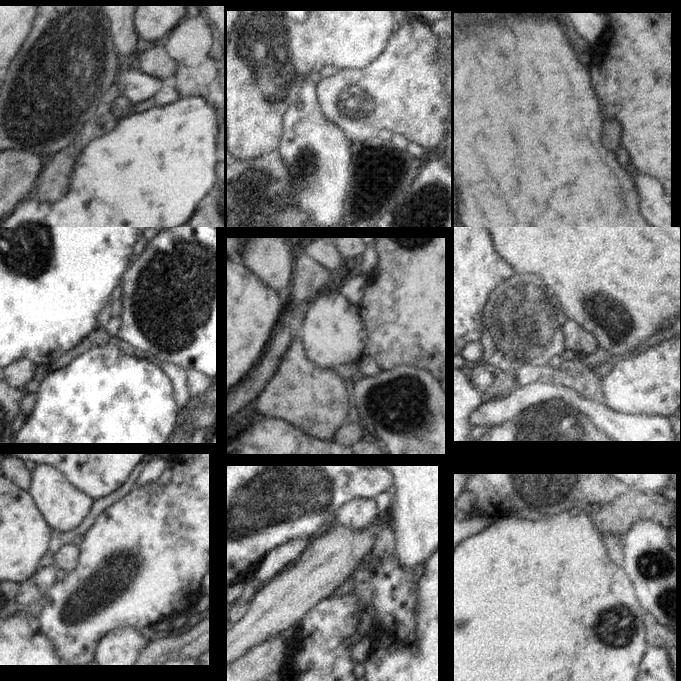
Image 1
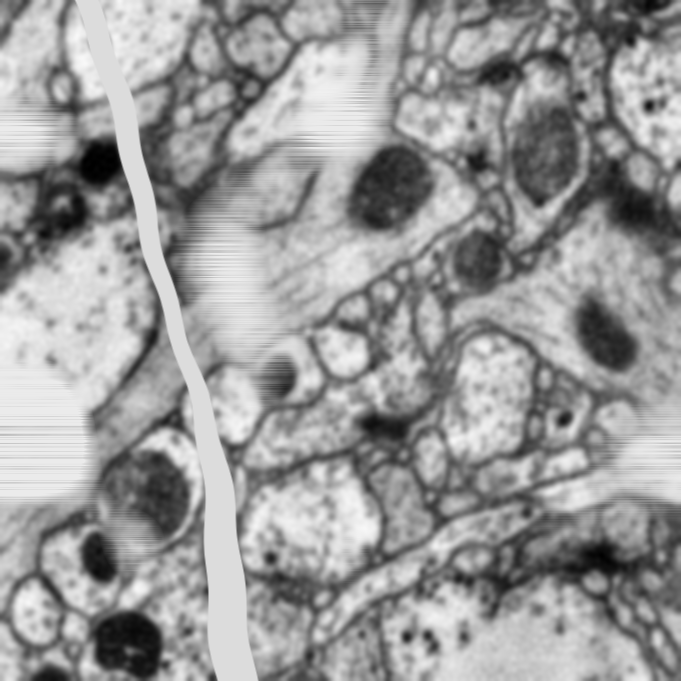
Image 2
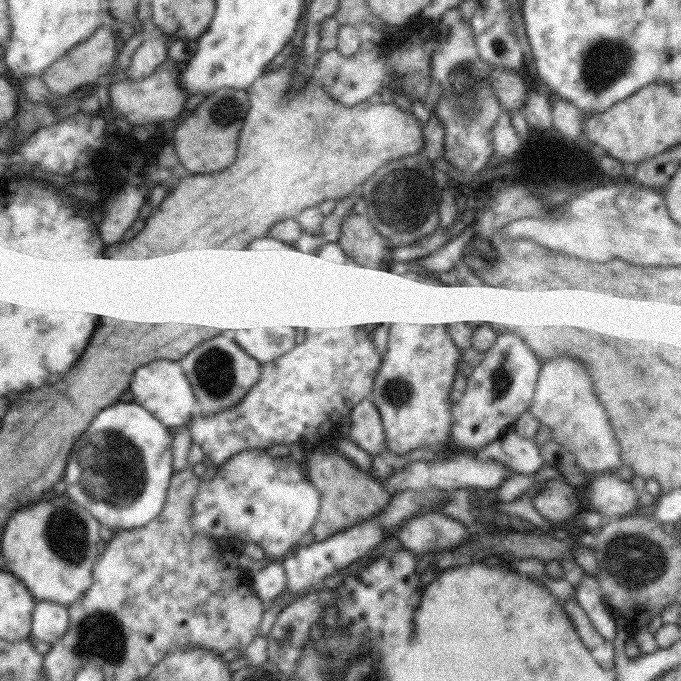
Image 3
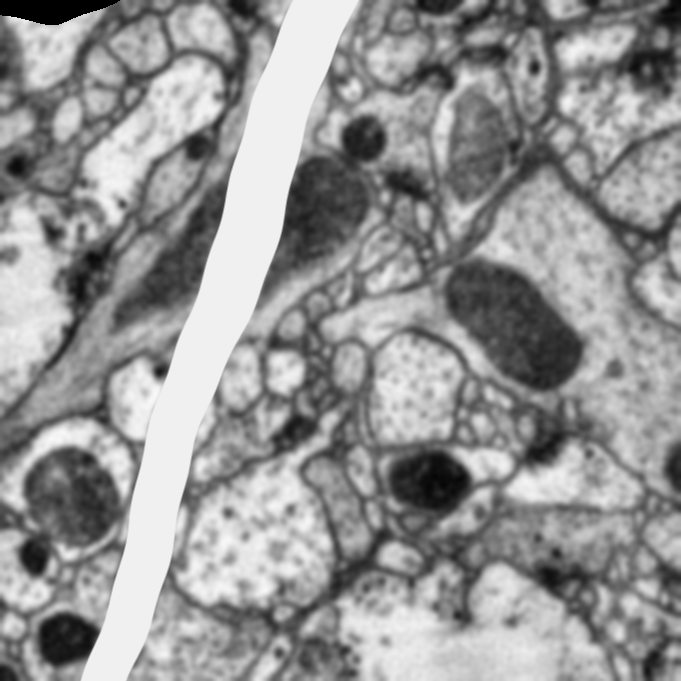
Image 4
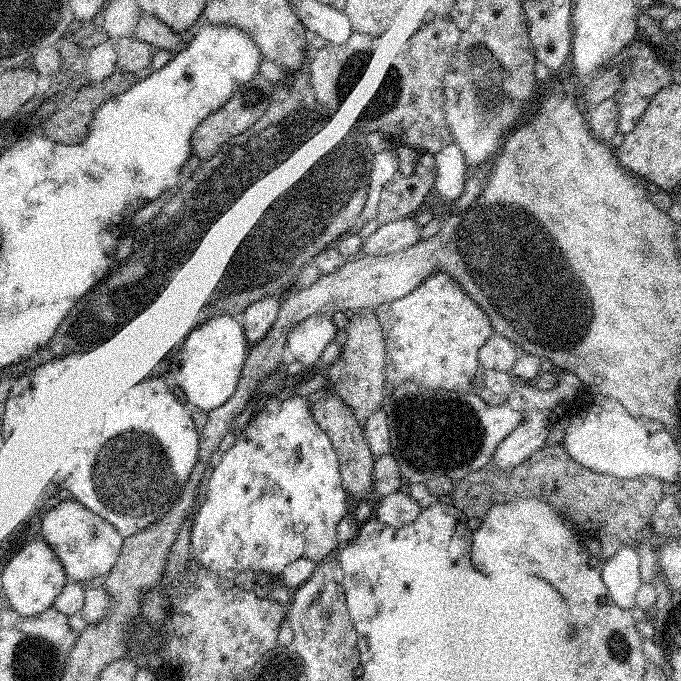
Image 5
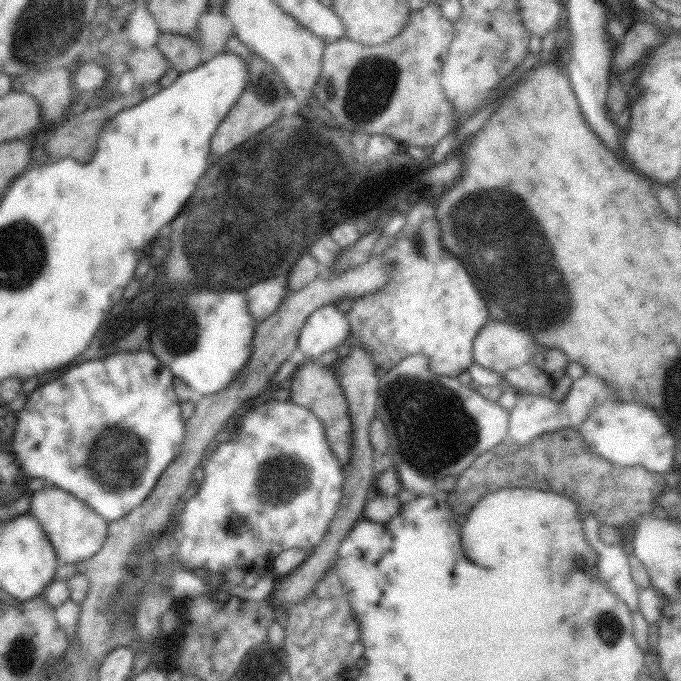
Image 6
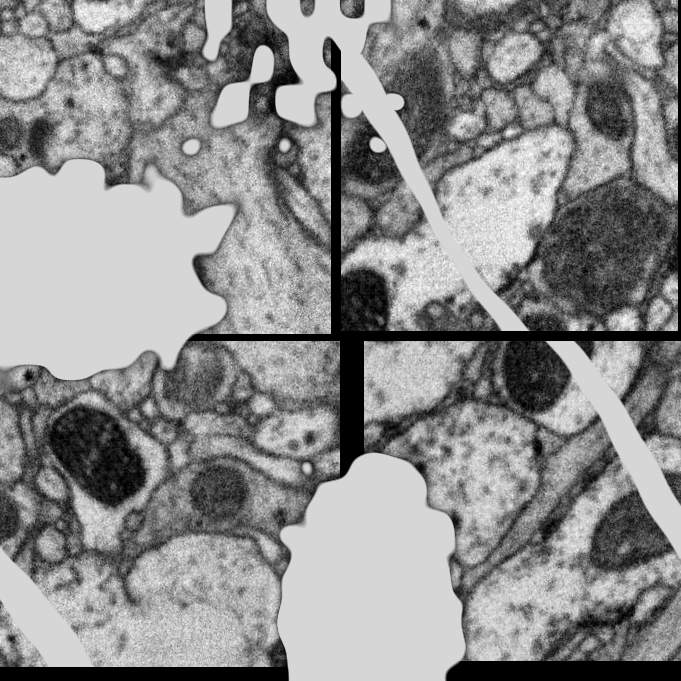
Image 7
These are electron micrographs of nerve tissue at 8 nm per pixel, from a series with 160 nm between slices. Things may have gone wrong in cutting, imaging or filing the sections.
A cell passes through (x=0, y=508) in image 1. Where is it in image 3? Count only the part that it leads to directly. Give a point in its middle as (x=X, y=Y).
(x=7, y=609)

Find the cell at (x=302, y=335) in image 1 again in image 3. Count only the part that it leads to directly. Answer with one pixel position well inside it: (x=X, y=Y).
(x=266, y=338)

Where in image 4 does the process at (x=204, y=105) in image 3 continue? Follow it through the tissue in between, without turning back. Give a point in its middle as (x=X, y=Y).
(x=171, y=179)

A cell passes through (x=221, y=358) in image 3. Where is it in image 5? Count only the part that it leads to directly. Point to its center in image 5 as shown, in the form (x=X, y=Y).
(x=259, y=318)

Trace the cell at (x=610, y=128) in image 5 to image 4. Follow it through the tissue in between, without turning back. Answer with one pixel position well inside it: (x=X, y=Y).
(x=578, y=166)

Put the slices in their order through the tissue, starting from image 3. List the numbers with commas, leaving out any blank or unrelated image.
3, 2, 4, 5, 6, 7, 1

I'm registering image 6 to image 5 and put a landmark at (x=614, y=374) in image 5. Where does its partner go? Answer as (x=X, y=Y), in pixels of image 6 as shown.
(x=605, y=366)

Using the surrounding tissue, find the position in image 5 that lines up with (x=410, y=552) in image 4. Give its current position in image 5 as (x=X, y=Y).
(x=417, y=505)

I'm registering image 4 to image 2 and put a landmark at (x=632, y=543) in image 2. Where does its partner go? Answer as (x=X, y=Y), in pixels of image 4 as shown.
(x=572, y=545)

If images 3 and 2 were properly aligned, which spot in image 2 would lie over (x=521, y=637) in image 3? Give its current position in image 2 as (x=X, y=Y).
(x=572, y=661)

